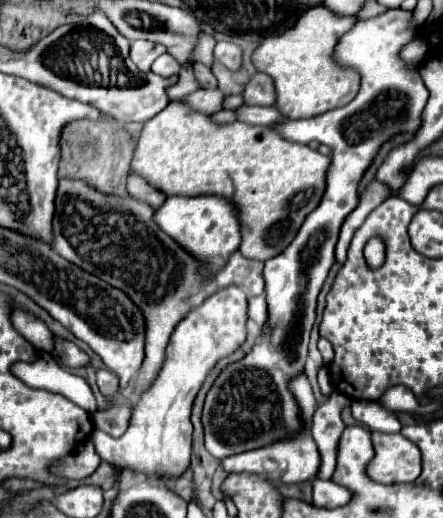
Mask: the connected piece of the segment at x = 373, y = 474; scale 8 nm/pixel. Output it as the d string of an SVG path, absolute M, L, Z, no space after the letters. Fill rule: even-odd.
M371 433L375 450L367 466L369 478L381 484L413 482L421 474L421 452L400 433Z

